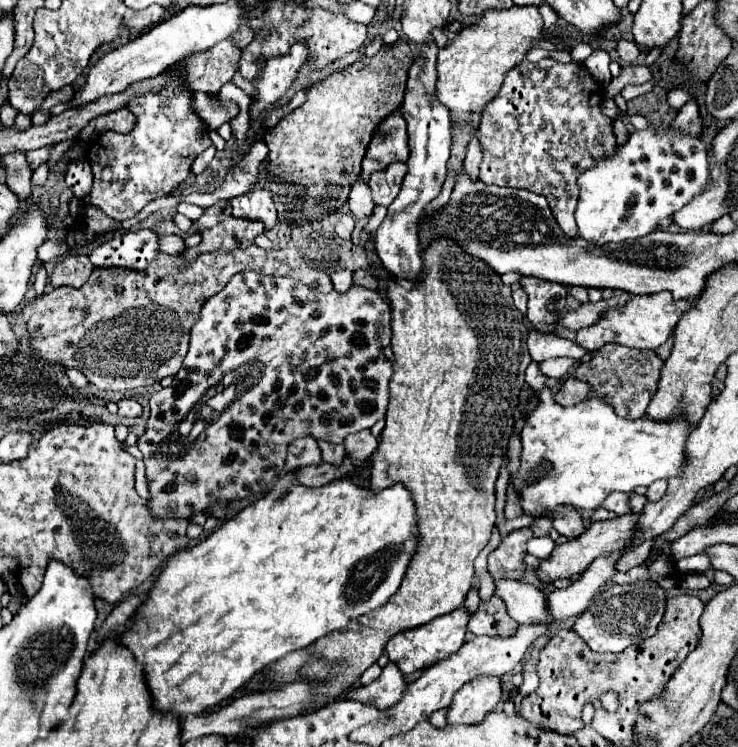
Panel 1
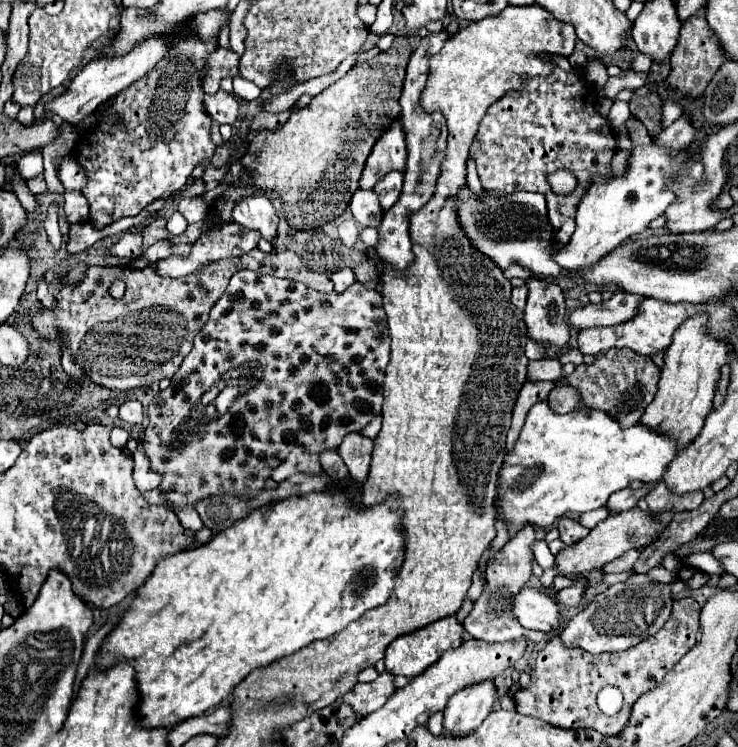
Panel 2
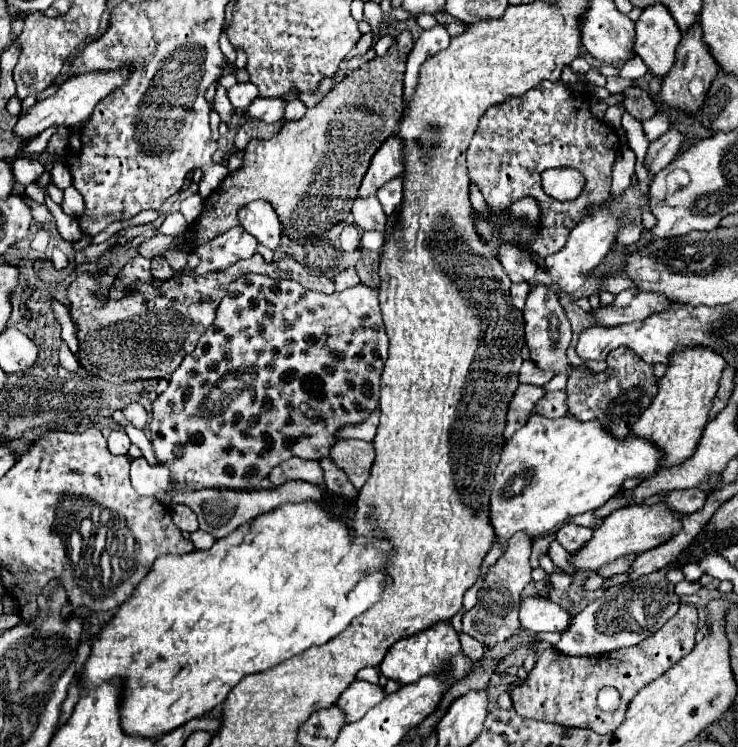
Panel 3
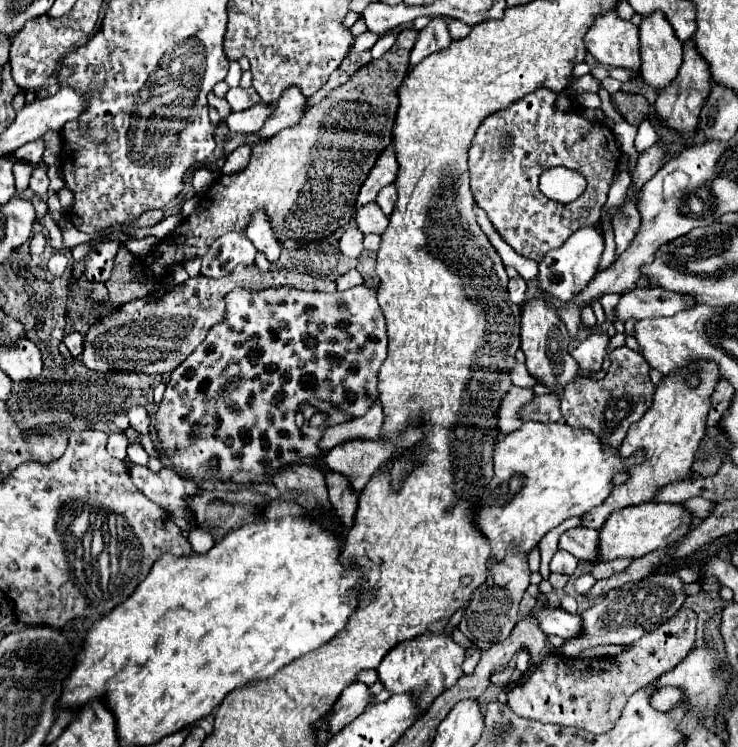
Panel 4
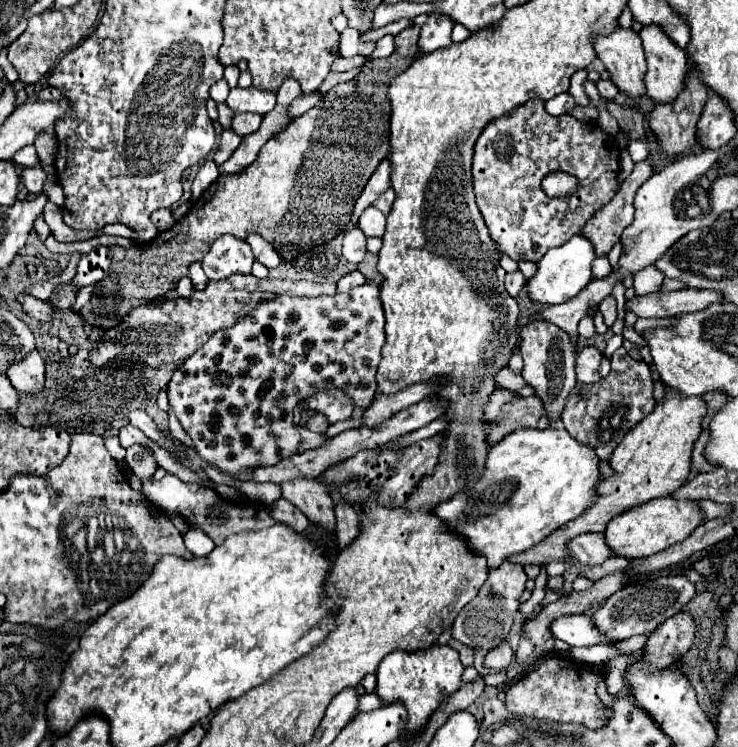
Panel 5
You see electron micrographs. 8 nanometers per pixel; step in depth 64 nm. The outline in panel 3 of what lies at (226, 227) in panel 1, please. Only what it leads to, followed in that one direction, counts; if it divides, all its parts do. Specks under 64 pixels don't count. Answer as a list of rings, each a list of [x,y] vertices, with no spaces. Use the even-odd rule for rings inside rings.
[[[242,226],[228,230],[214,238],[210,244],[202,244],[198,250],[194,250],[194,254],[200,258],[194,274],[204,276],[210,272],[224,272],[234,262],[252,258],[256,254],[256,246],[258,242],[254,242],[254,238],[250,238],[250,234],[242,230]],[[158,256],[158,258],[152,260],[152,276],[156,280],[168,280],[168,278],[172,278],[172,268],[168,266],[166,258]]]

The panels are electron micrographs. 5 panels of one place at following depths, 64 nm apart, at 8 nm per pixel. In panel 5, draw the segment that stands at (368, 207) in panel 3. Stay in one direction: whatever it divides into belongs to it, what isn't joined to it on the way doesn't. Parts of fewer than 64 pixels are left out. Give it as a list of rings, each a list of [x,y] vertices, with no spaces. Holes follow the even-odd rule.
[[[370,206],[370,208],[366,208],[362,212],[360,222],[358,222],[358,228],[366,236],[378,236],[378,238],[382,238],[384,232],[386,232],[386,216],[378,208]]]

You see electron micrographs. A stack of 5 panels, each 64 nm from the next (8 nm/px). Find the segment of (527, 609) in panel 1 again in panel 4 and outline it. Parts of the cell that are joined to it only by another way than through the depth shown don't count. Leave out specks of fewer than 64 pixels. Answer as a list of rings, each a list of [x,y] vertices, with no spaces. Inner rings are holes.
[[[534,608],[532,614],[540,620],[540,628],[550,636],[560,636],[562,640],[576,640],[582,636],[582,618],[580,614],[570,614],[562,608]]]

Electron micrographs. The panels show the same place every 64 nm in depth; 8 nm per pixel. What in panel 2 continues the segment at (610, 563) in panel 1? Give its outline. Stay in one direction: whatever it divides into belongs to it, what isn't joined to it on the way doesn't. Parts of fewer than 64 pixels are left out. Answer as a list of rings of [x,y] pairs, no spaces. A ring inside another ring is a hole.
[[[580,580],[580,582],[576,582],[574,586],[560,590],[560,592],[556,594],[556,596],[558,596],[558,602],[564,604],[564,606],[578,606],[580,600],[582,600],[582,596],[584,596],[584,586],[586,586],[586,582]]]

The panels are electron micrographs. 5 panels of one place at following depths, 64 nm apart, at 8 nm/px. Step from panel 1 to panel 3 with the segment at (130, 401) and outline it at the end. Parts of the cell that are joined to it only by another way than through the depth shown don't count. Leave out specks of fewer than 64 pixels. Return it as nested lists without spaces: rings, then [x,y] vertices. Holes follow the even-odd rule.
[[[130,404],[126,410],[124,410],[124,416],[126,416],[126,420],[130,422],[130,424],[134,424],[136,428],[140,428],[140,430],[144,430],[144,426],[146,426],[146,420],[148,420],[148,414],[146,414],[146,410],[140,406],[140,404]]]

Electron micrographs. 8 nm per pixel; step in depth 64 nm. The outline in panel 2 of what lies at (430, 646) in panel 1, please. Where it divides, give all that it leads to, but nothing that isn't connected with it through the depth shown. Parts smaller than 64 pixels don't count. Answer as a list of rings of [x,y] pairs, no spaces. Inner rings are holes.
[[[456,616],[450,618],[442,618],[442,622],[434,622],[430,626],[424,626],[422,630],[416,630],[414,634],[406,634],[402,638],[396,638],[388,648],[386,648],[386,656],[384,656],[384,666],[386,672],[390,674],[402,674],[406,678],[414,678],[418,674],[422,674],[428,666],[432,666],[434,662],[438,662],[438,658],[450,650],[450,648],[458,648],[462,644],[462,624],[456,620]]]

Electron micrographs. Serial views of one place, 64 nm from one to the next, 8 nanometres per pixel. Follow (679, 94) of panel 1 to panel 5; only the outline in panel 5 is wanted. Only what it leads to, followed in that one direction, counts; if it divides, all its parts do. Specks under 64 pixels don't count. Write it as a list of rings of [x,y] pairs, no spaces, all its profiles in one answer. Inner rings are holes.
[[[636,140],[636,142],[630,142],[628,146],[628,152],[630,152],[630,158],[634,164],[642,162],[646,156],[648,156],[648,140]]]

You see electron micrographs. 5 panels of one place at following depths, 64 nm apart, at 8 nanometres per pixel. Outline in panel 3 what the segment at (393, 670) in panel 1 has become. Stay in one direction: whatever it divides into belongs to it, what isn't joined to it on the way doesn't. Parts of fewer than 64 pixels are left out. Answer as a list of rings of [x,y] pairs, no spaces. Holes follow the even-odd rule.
[[[354,680],[344,694],[340,694],[336,706],[344,712],[346,722],[360,720],[372,706],[384,700],[384,690],[378,684]]]

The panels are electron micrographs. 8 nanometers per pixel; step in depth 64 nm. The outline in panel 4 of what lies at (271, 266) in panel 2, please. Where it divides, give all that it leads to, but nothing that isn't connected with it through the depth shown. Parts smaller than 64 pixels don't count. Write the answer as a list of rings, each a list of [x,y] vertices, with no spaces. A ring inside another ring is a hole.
[[[236,266],[224,278],[190,278],[186,284],[176,286],[172,292],[158,292],[144,296],[142,300],[128,302],[122,306],[122,310],[116,310],[102,322],[96,322],[86,334],[82,352],[84,364],[96,372],[108,372],[116,368],[144,374],[170,374],[196,350],[196,346],[206,338],[214,324],[224,322],[224,296],[230,290],[264,290],[280,286],[292,286],[308,292],[336,292],[336,284],[328,278],[314,278],[308,274],[298,274],[296,270],[270,270],[260,274],[256,266]]]

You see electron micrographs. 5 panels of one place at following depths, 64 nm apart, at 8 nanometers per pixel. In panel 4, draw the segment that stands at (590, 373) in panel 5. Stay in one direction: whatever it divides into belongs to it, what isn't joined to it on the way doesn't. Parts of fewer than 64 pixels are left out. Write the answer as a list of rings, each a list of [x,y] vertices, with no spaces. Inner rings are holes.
[[[594,332],[572,352],[582,372],[598,372],[602,368],[602,360],[604,360],[608,342],[610,338],[606,334]]]

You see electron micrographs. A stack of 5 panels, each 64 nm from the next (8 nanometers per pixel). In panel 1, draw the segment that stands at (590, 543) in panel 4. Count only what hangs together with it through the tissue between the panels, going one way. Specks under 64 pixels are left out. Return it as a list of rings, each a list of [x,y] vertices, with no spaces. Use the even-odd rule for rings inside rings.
[[[562,506],[562,510],[558,510],[558,514],[554,514],[552,524],[568,540],[578,538],[586,530],[584,522],[582,522],[582,518],[578,514],[578,510],[570,510],[570,506]]]

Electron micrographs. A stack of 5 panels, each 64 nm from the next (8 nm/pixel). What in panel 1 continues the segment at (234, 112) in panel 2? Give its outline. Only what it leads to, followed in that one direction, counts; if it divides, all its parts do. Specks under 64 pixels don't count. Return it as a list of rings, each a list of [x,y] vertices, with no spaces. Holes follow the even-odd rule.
[[[197,91],[192,97],[192,109],[198,110],[198,116],[204,118],[210,130],[218,130],[224,122],[230,122],[239,113],[238,104],[230,100],[212,100],[210,94]]]

